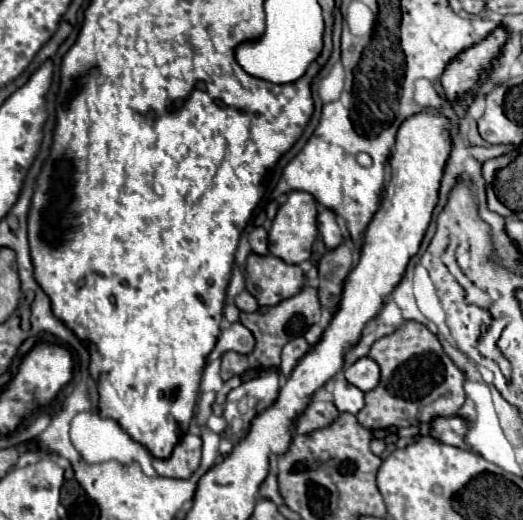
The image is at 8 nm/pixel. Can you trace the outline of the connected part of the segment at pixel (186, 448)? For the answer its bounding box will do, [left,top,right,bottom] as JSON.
[153,433,201,479]

